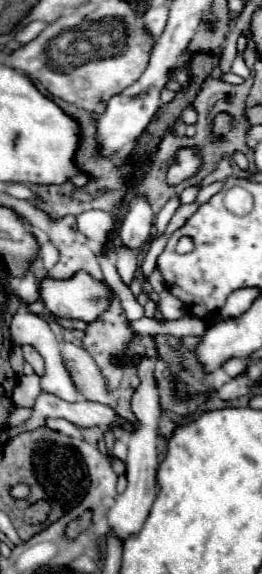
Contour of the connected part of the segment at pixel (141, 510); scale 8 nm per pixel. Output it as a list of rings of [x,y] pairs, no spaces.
[[[145,357],[139,365],[139,377],[141,383],[135,389],[133,397],[131,397],[131,409],[135,413],[135,425],[133,431],[127,437],[129,443],[129,453],[127,453],[127,489],[117,495],[115,505],[109,509],[107,513],[107,521],[111,531],[115,531],[115,535],[119,535],[121,539],[139,533],[141,525],[145,523],[145,517],[149,515],[149,505],[153,505],[155,501],[155,471],[157,471],[157,425],[159,425],[159,417],[161,417],[161,401],[159,401],[159,389],[155,385],[155,381],[149,381],[149,375],[153,375],[153,367],[157,363],[157,357]]]

